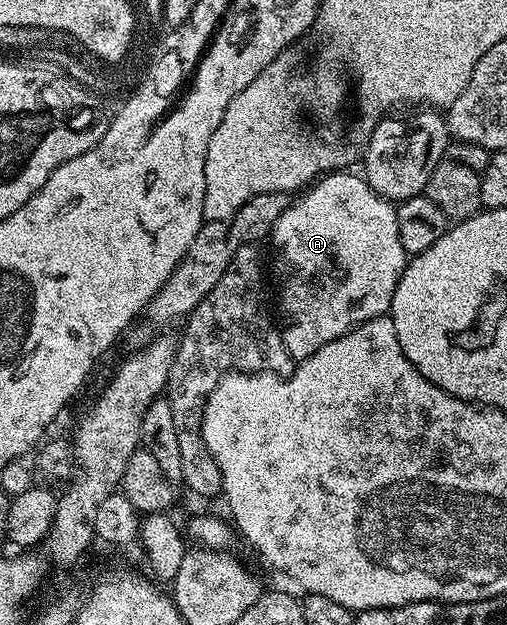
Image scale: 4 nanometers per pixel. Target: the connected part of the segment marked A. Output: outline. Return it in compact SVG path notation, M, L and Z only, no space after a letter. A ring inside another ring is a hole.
M355 172L322 175L285 208L269 235L269 243L275 249L275 266L279 269L283 343L297 360L313 356L317 348L325 348L329 340L337 340L362 322L384 317L390 311L393 292L397 292L397 284L409 261L401 244L401 232L397 232L396 203L373 192L366 178L351 173Z

